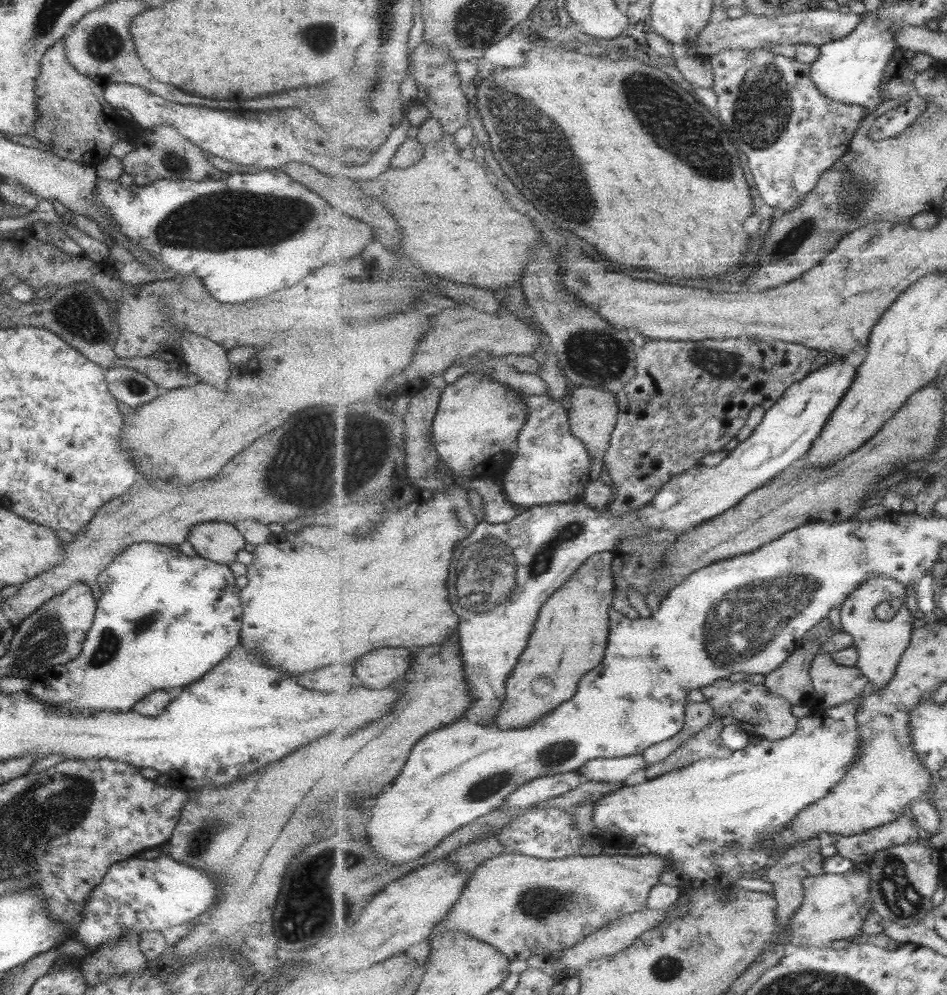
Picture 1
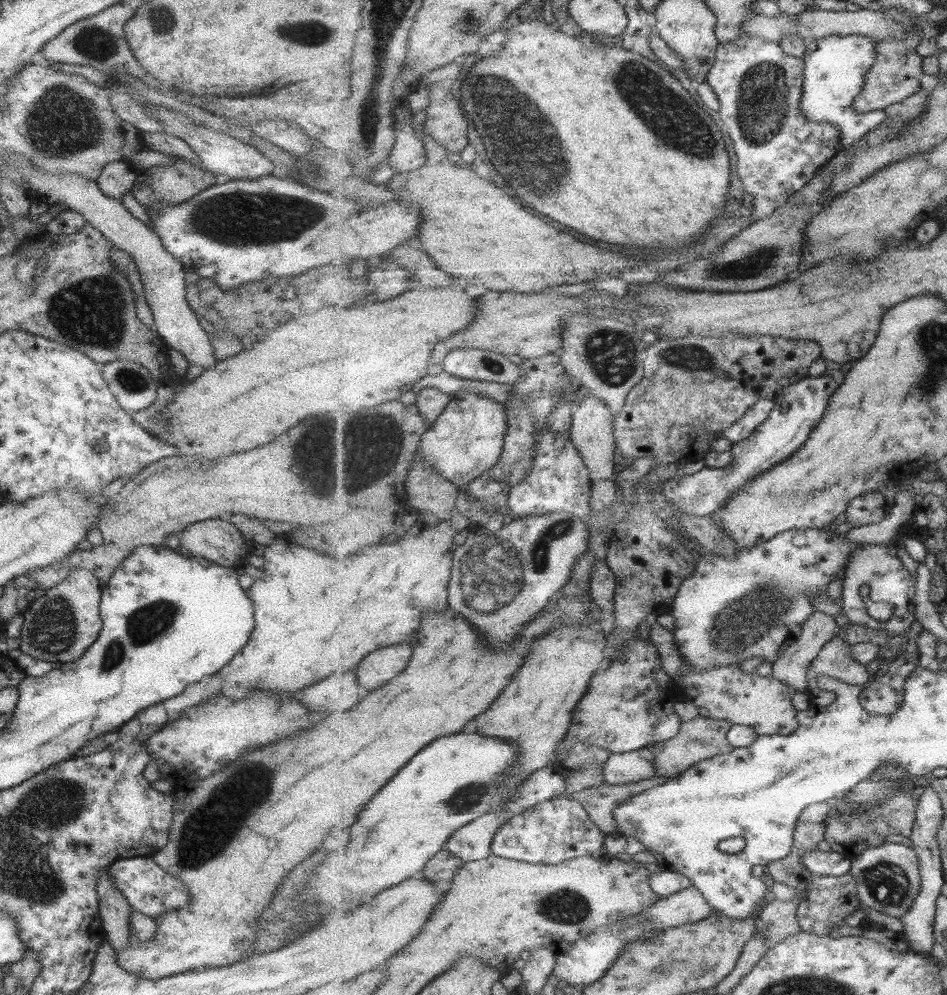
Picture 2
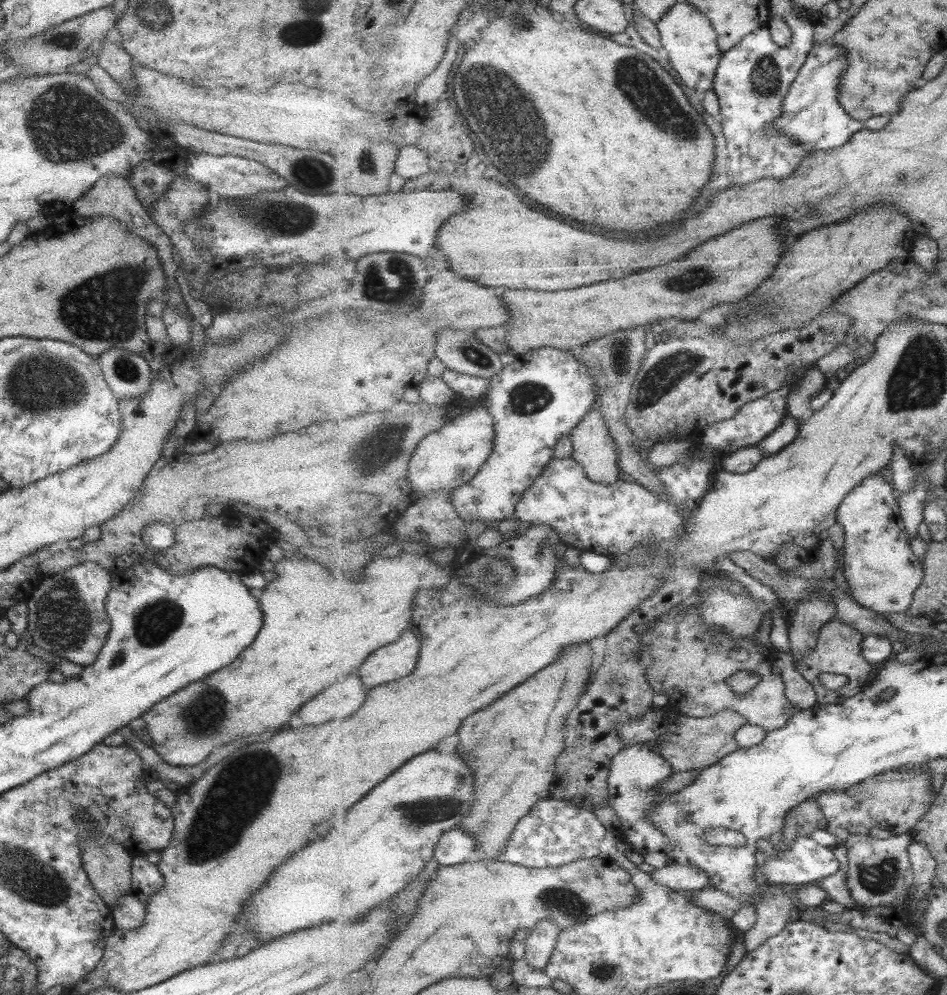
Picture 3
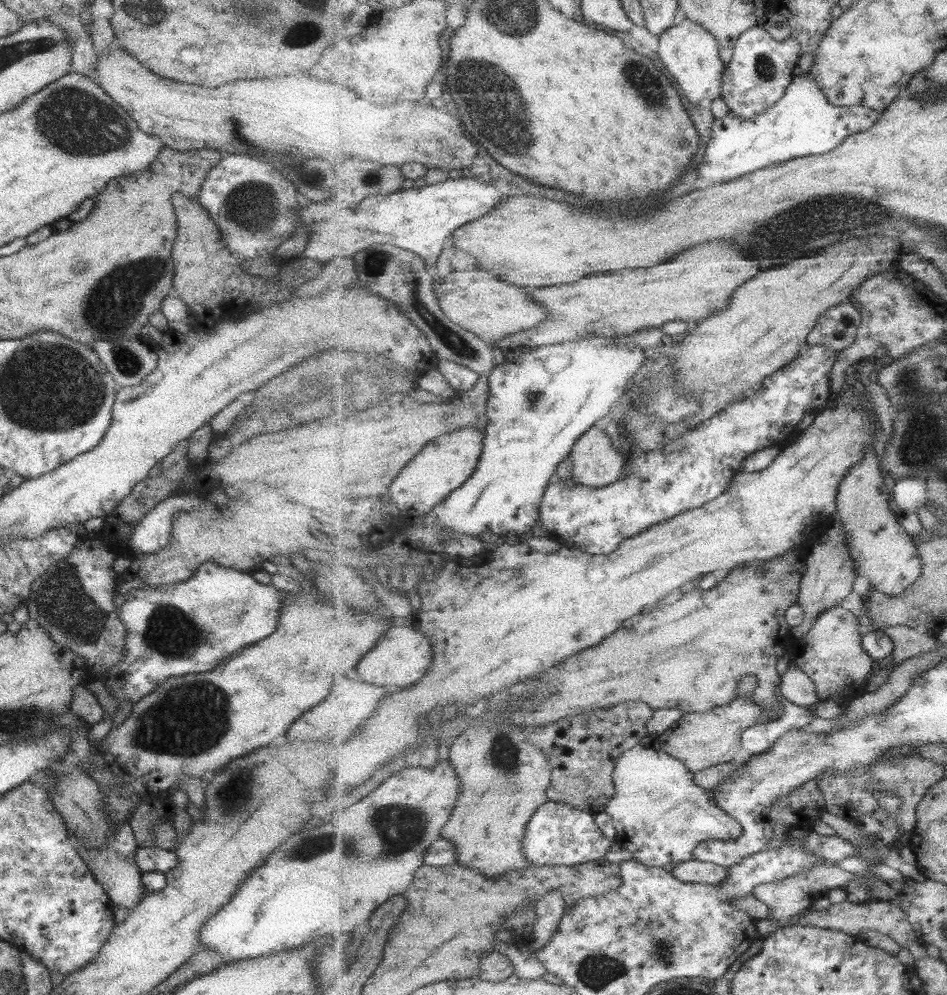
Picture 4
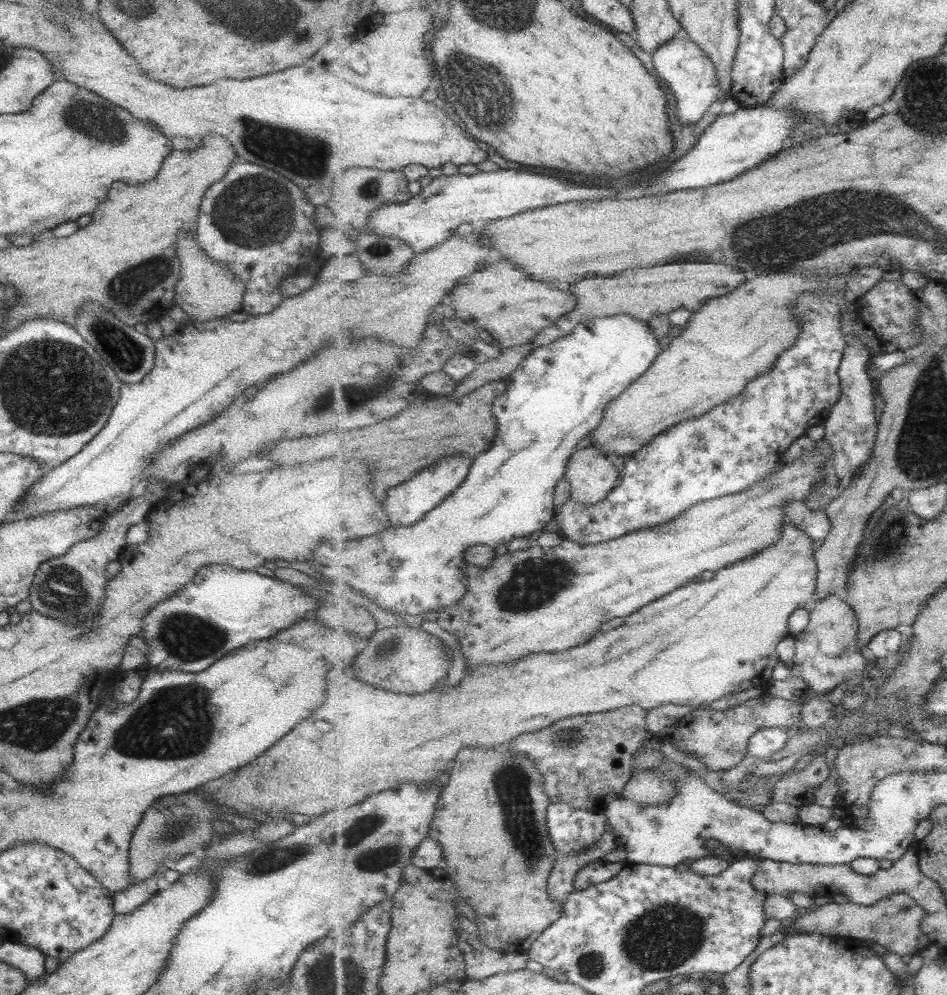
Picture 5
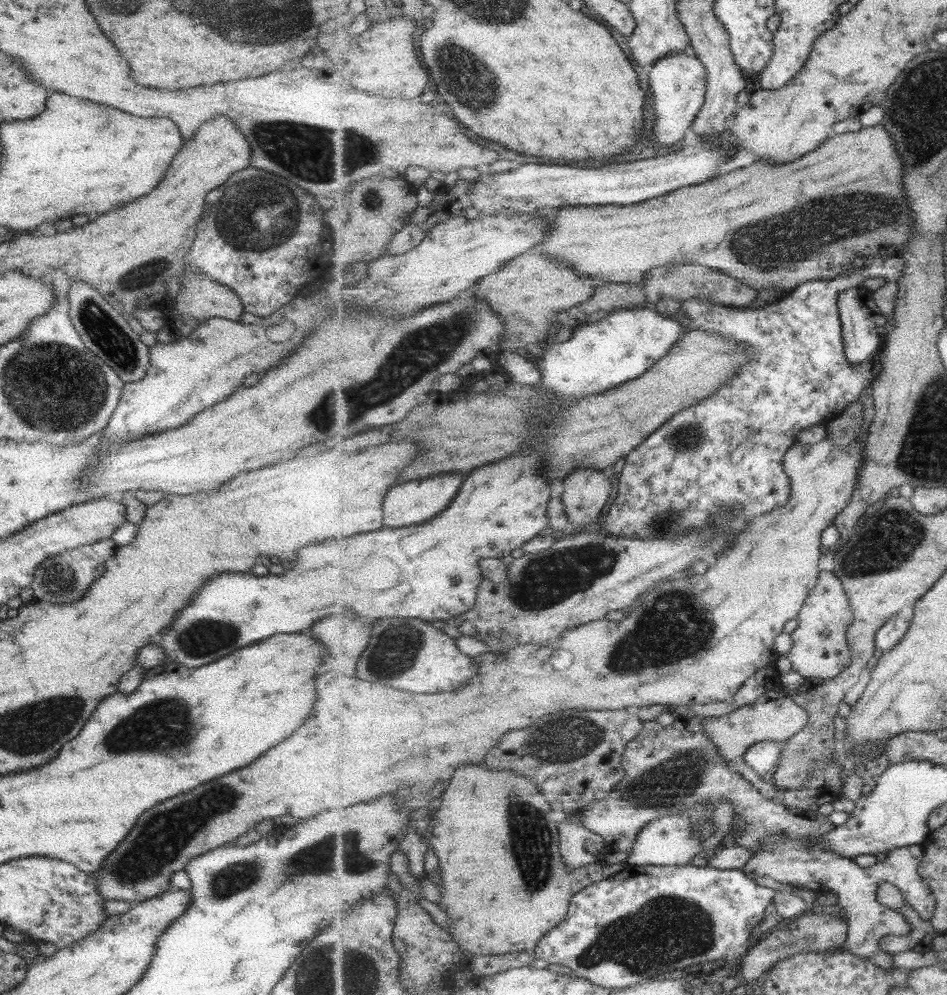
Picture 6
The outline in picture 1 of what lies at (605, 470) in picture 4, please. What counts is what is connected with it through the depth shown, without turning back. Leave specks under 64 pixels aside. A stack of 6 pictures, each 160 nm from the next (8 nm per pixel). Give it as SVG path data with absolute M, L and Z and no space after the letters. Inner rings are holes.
M574 386L570 396L571 407L568 410L570 428L577 438L580 438L587 446L592 456L592 471L590 476L593 480L599 479L603 468L605 468L604 456L609 450L612 432L616 429L619 418L620 404L616 394L605 389Z

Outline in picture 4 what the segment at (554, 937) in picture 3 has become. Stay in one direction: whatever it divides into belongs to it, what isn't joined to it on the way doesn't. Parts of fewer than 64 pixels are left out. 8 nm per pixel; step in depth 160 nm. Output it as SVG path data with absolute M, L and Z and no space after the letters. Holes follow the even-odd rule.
M549 891L539 904L536 922L533 923L533 932L528 948L535 954L536 950L543 948L558 931L561 919L566 914L565 899L559 891Z

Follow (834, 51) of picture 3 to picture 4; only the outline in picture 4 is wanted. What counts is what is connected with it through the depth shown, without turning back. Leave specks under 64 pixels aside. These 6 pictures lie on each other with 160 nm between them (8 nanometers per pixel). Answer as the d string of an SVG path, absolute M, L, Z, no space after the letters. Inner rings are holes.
M810 68L809 71L793 80L780 102L768 108L763 114L758 114L755 119L738 118L732 112L725 118L717 118L712 128L713 138L707 144L706 160L701 163L701 166L698 166L699 174L707 180L733 180L733 178L739 178L741 175L783 161L825 154L835 150L848 136L869 130L879 120L880 115L876 110L861 105L855 107L834 105L825 96L820 84L815 82Z

